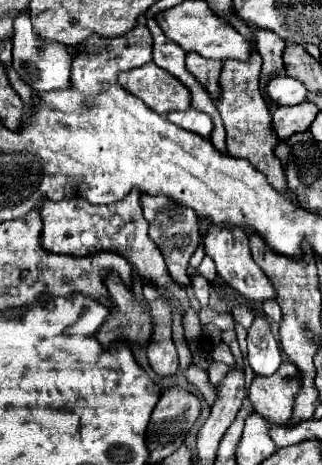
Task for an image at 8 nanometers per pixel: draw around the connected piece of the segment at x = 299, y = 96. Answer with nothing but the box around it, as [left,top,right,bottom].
[264,77,306,107]

